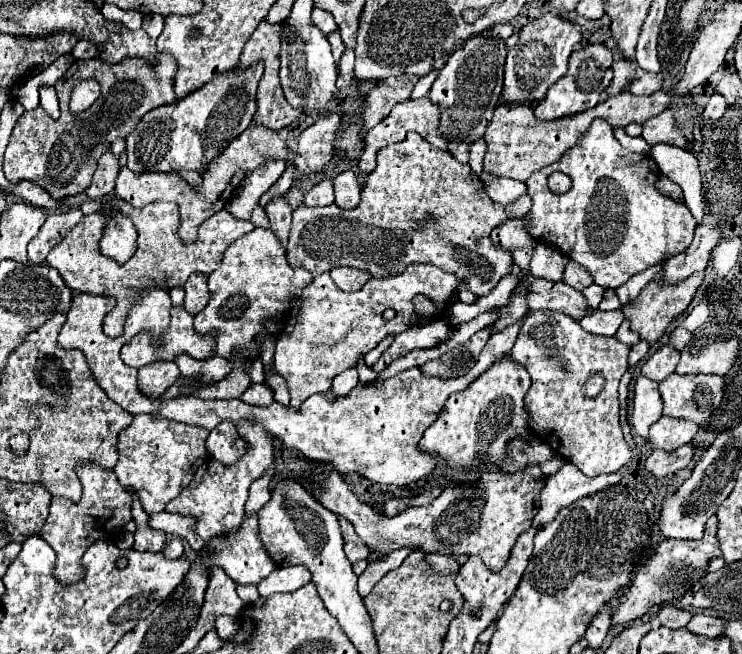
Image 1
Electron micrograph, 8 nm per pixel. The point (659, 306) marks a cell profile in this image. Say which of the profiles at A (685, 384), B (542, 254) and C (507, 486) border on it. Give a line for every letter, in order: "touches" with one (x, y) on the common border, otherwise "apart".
A: apart
B: apart
C: apart

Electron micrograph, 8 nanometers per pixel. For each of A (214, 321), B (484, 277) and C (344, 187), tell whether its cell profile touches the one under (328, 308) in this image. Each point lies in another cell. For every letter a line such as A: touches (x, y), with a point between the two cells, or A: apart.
A: touches (298, 297)
B: touches (420, 262)
C: apart

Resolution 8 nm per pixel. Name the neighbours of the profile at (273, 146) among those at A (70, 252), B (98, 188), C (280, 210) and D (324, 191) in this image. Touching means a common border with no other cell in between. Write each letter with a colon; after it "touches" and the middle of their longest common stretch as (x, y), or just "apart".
A: touches (178, 212)
B: touches (115, 182)
C: apart
D: apart

